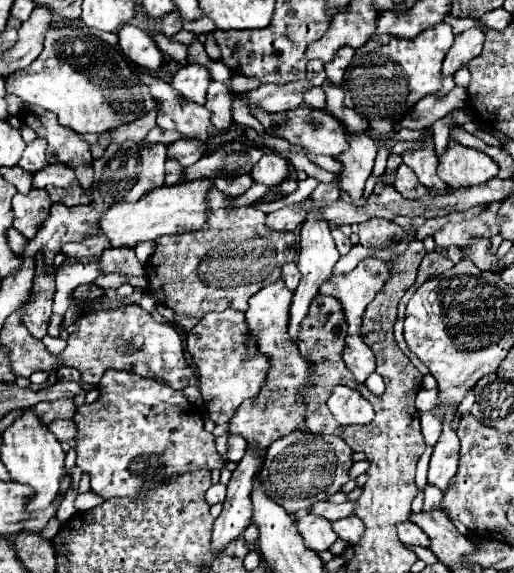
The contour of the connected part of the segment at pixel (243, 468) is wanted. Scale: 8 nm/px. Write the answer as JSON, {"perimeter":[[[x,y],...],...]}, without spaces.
{"perimeter":[[[248,448],[244,458],[232,472],[232,478],[228,482],[228,494],[224,500],[224,510],[214,522],[214,532],[212,532],[214,554],[226,550],[226,546],[238,540],[242,532],[250,526],[250,518],[252,518],[250,490],[262,462],[264,460],[258,456],[258,452],[254,452],[254,448]]]}

